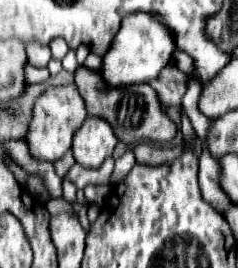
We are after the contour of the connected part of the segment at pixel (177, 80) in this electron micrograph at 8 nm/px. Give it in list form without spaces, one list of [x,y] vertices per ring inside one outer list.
[[[176,68],[164,70],[156,80],[150,82],[150,86],[158,92],[158,98],[162,106],[180,106],[186,86],[188,86],[188,74]]]

